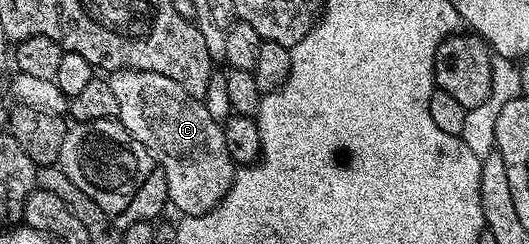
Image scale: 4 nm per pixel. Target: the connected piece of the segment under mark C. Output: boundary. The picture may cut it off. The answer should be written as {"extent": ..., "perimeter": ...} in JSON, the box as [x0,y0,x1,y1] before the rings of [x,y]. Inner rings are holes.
{"extent":[109,71,237,216],"perimeter":[[[113,71],[110,72],[109,82],[117,97],[119,122],[137,141],[141,141],[141,145],[151,150],[156,161],[163,166],[170,206],[183,211],[179,213],[184,216],[204,215],[206,211],[214,209],[223,200],[225,193],[229,193],[237,165],[229,157],[229,149],[225,149],[221,124],[209,117],[204,100],[195,99],[185,88],[177,85],[177,81],[152,71]]]}

